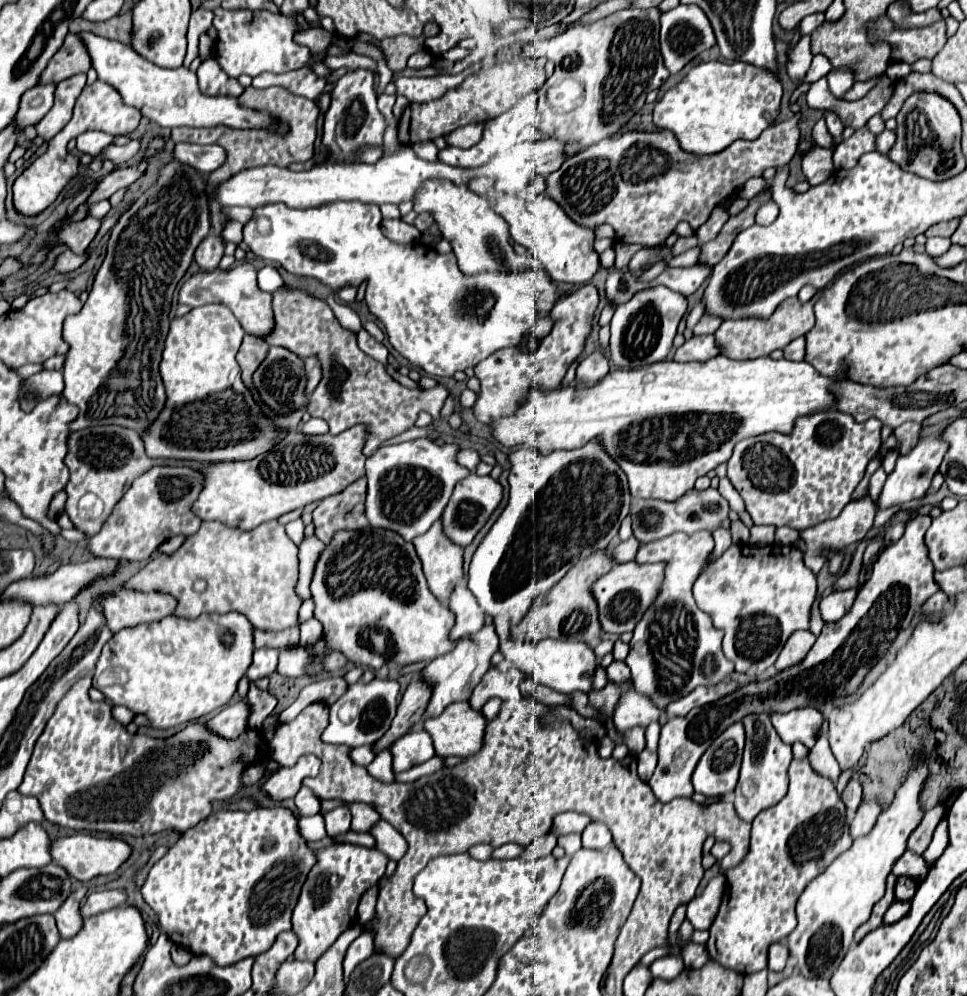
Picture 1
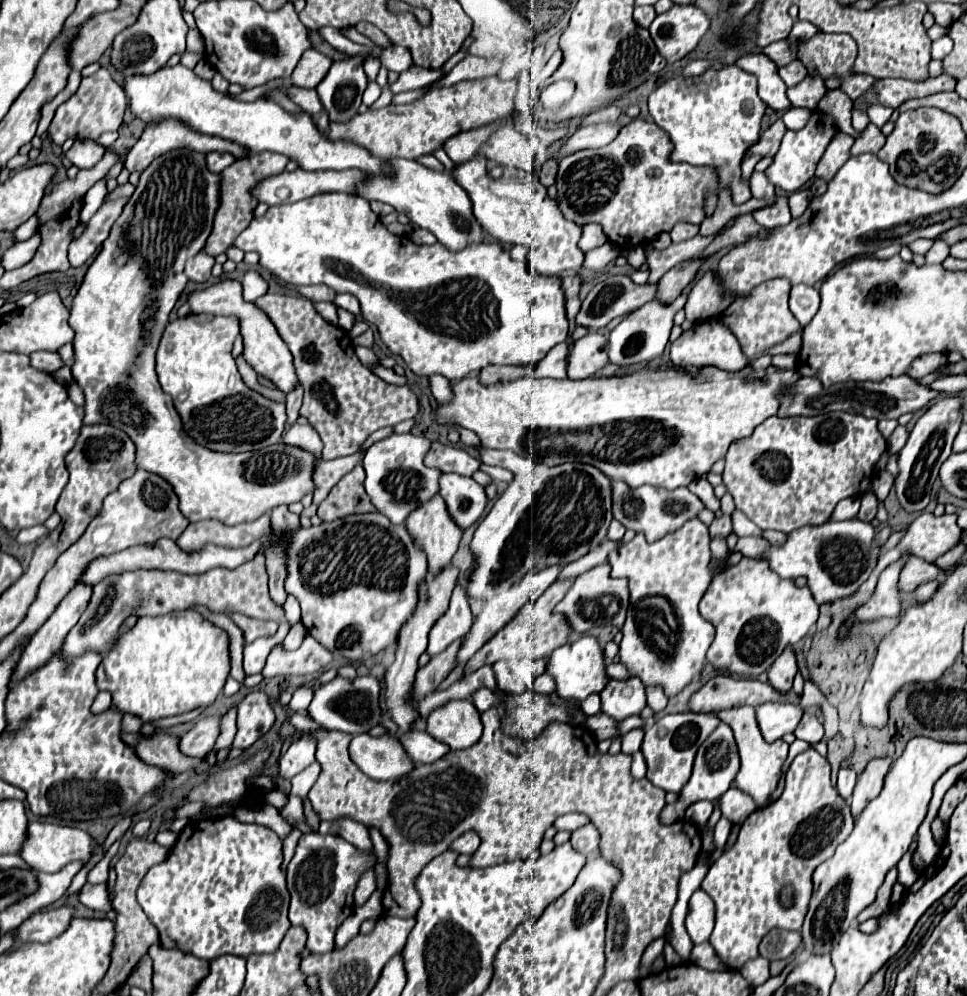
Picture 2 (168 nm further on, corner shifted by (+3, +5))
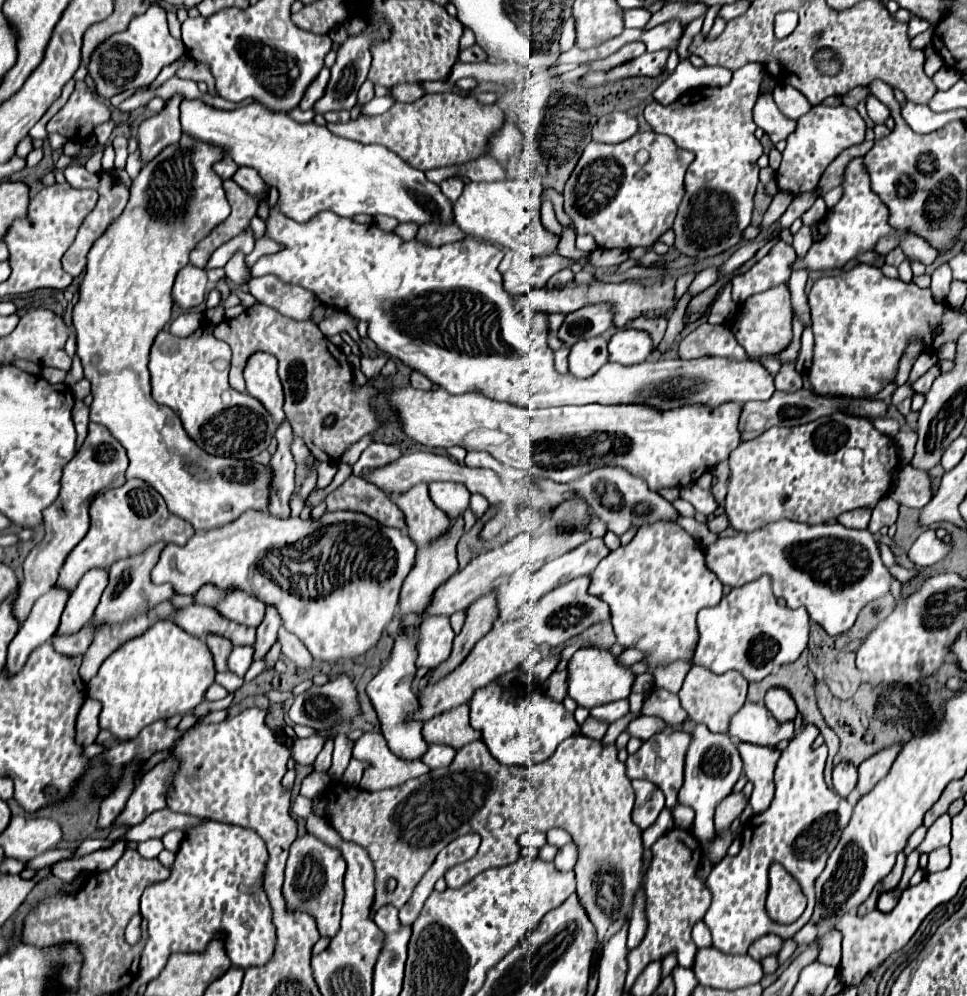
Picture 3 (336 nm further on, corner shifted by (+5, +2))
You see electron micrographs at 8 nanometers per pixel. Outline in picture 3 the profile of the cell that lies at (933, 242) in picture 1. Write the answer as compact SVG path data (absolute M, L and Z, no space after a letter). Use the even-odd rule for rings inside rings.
M941 264L935 268L933 276L931 276L931 292L935 296L935 300L945 300L947 298L947 288L951 282L951 268L949 264Z

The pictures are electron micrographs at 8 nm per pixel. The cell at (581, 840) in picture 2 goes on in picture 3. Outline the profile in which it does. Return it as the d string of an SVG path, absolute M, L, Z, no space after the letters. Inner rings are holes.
M569 842L557 852L553 862L559 870L565 872L565 870L573 870L573 866L577 864L577 858L579 858L579 846L575 842Z

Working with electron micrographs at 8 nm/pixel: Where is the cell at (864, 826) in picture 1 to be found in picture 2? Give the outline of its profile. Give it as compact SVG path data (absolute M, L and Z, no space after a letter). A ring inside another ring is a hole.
M881 757L881 759L873 759L867 763L865 771L859 775L857 785L853 789L853 799L851 799L851 813L857 817L865 805L877 797L883 789L883 779L891 767L891 757Z

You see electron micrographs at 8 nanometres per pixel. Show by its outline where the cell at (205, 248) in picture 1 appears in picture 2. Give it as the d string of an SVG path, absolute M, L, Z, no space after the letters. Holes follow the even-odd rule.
M197 253L193 259L189 259L185 263L185 275L189 277L189 281L193 283L205 283L211 277L211 267L213 267L215 259L207 253Z

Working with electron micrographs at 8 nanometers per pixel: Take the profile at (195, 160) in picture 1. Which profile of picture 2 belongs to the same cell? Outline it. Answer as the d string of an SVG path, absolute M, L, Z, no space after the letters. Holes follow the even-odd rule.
M207 153L207 167L213 173L221 173L225 167L229 167L235 161L235 157L231 153Z

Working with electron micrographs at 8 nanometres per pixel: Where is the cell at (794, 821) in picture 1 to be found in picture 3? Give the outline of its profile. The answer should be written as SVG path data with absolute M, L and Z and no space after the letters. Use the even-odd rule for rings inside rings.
M805 724L795 740L789 742L777 764L775 798L771 806L745 822L741 830L741 852L737 856L725 856L719 864L715 864L709 878L705 880L705 886L713 896L713 902L705 914L705 922L709 926L713 946L725 954L747 954L747 948L763 934L789 938L811 918L815 906L813 882L823 872L829 852L839 842L839 820L851 820L853 812L853 806L825 784L823 768L827 748L811 748L813 738L817 736L819 728L815 724ZM791 876L801 884L801 888L795 880L791 880ZM765 898L771 918L765 912Z

